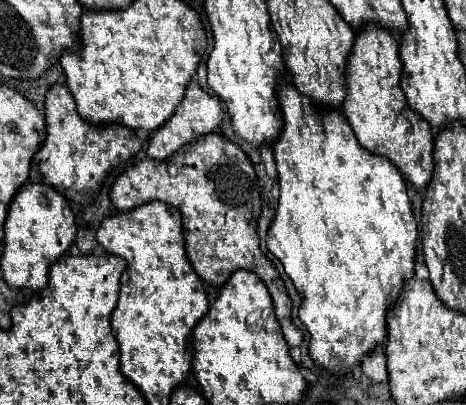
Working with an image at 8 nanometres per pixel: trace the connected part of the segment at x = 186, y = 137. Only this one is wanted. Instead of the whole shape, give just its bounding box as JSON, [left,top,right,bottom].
[148,82,224,160]

